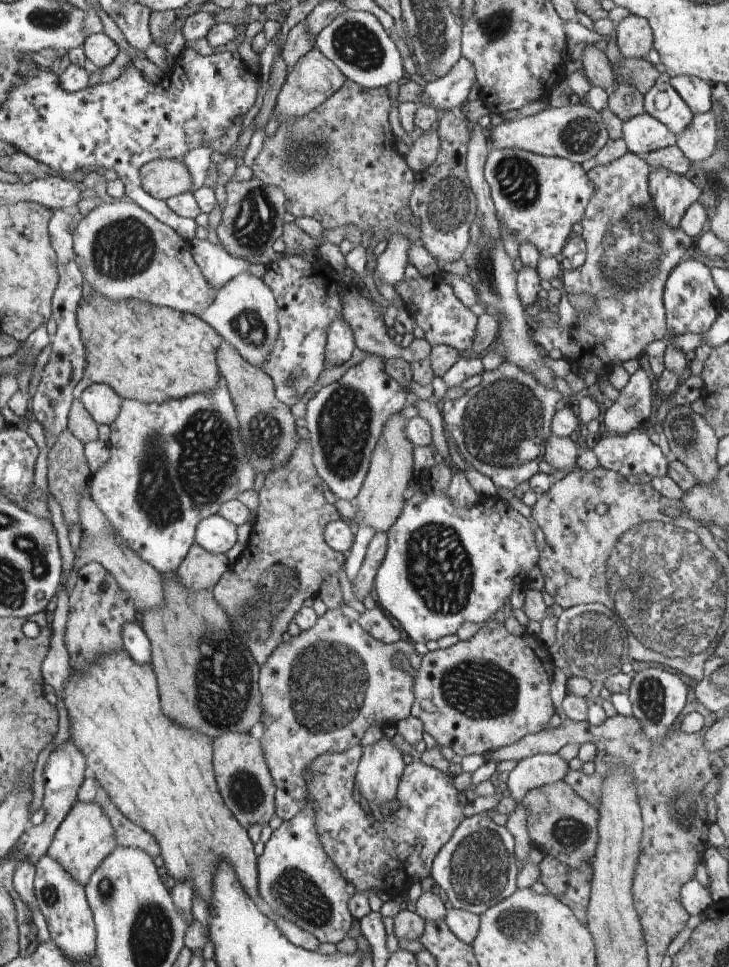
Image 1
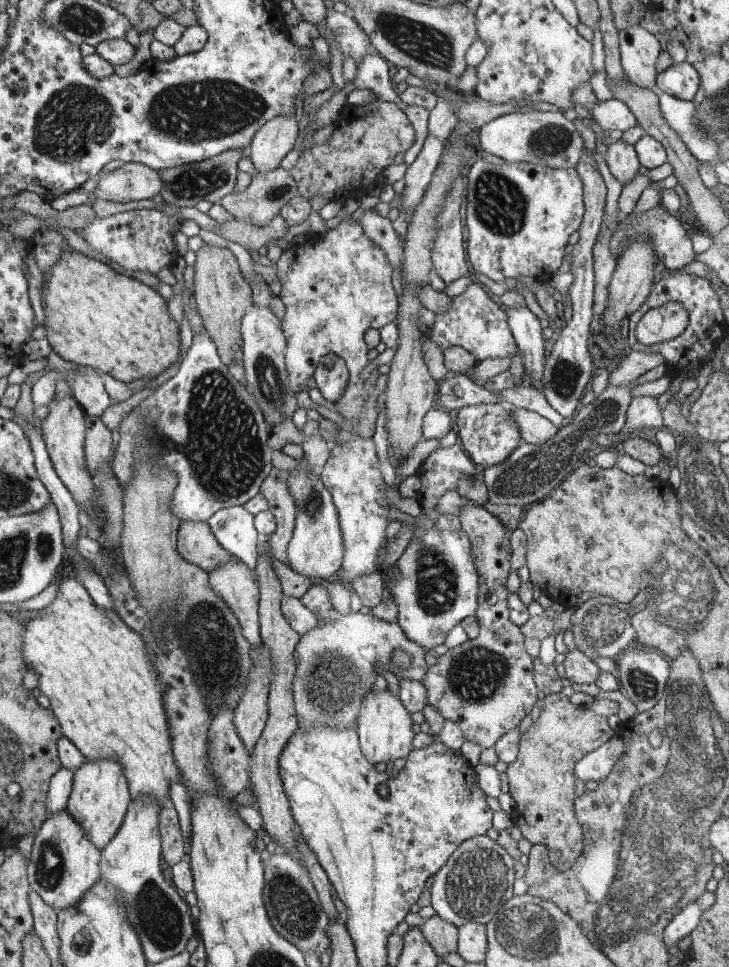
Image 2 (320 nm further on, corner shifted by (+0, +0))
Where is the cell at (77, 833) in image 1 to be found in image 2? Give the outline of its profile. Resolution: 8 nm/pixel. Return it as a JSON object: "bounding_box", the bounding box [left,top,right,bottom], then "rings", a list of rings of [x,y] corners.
{"bounding_box":[67,759,130,849],"rings":[[[98,759],[86,762],[75,770],[73,789],[67,802],[68,812],[83,826],[94,846],[105,849],[120,830],[130,804],[126,774],[121,762],[116,759]]]}

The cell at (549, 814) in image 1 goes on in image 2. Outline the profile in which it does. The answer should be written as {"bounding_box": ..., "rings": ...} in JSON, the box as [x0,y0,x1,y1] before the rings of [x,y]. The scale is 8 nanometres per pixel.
{"bounding_box":[503,692,616,872],"rings":[[[562,692],[547,695],[542,700],[541,710],[539,718],[521,734],[518,756],[514,764],[508,765],[503,778],[508,780],[508,791],[516,801],[518,812],[516,827],[532,844],[546,845],[549,848],[549,861],[553,863],[554,868],[564,872],[572,868],[577,858],[584,852],[584,831],[574,810],[577,798],[574,791],[577,779],[575,764],[601,744],[608,742],[616,732],[610,727],[607,717],[574,706]]]}

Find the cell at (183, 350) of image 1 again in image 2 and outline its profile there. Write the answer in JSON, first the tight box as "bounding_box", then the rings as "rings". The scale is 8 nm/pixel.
{"bounding_box":[41,250,179,383],"rings":[[[64,250],[44,274],[41,300],[45,314],[47,339],[57,355],[74,366],[91,366],[102,370],[120,382],[129,383],[139,378],[156,378],[170,367],[178,356],[179,328],[170,318],[164,297],[134,278],[114,272],[108,264],[88,258],[78,251]]]}

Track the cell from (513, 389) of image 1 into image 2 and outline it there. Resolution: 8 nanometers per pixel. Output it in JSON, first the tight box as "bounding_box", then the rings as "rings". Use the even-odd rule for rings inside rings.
{"bounding_box":[455,403,520,469],"rings":[[[480,403],[458,411],[455,431],[460,435],[460,444],[475,464],[485,469],[504,462],[520,444],[517,424],[511,416],[500,414],[502,408],[494,403]],[[496,420],[496,422],[494,422]]]}

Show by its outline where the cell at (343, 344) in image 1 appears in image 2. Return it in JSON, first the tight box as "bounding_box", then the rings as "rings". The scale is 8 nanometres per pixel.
{"bounding_box":[314,353,349,403],"rings":[[[326,353],[314,373],[318,390],[326,401],[336,403],[349,384],[349,369],[345,359],[336,353]]]}

